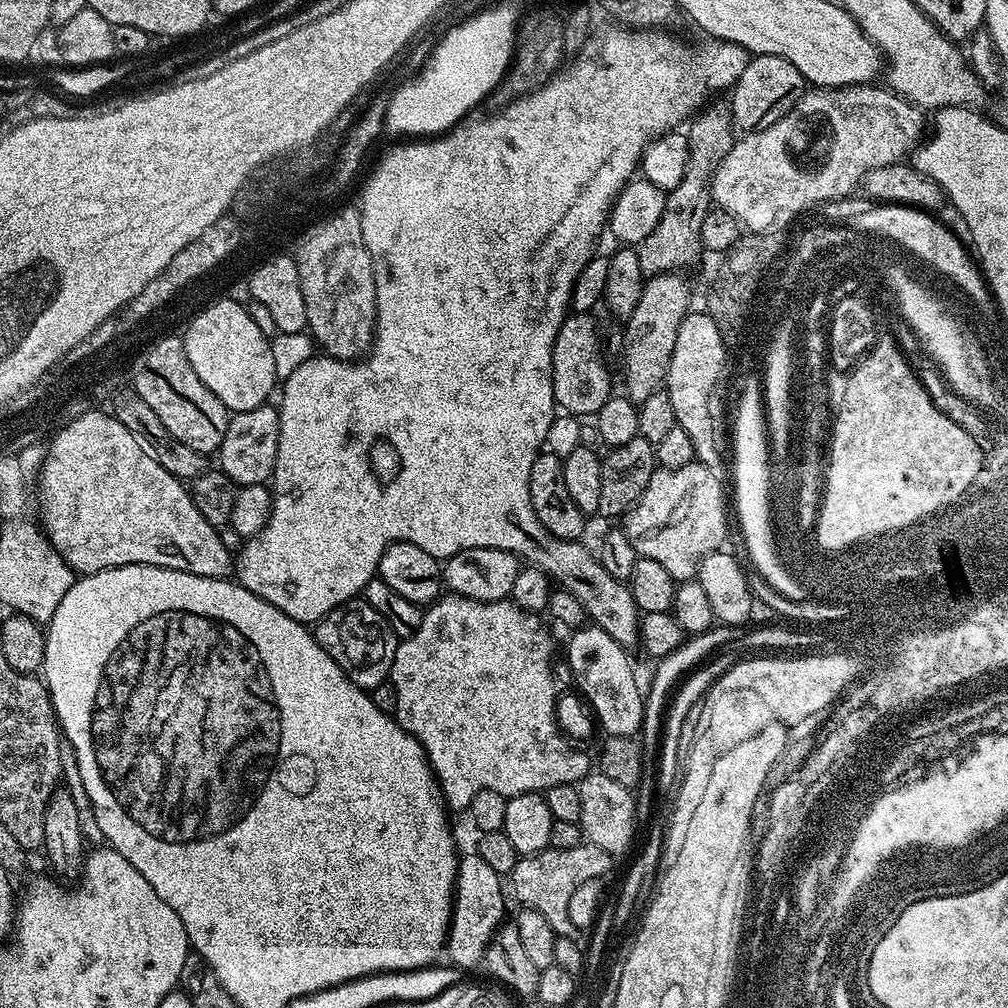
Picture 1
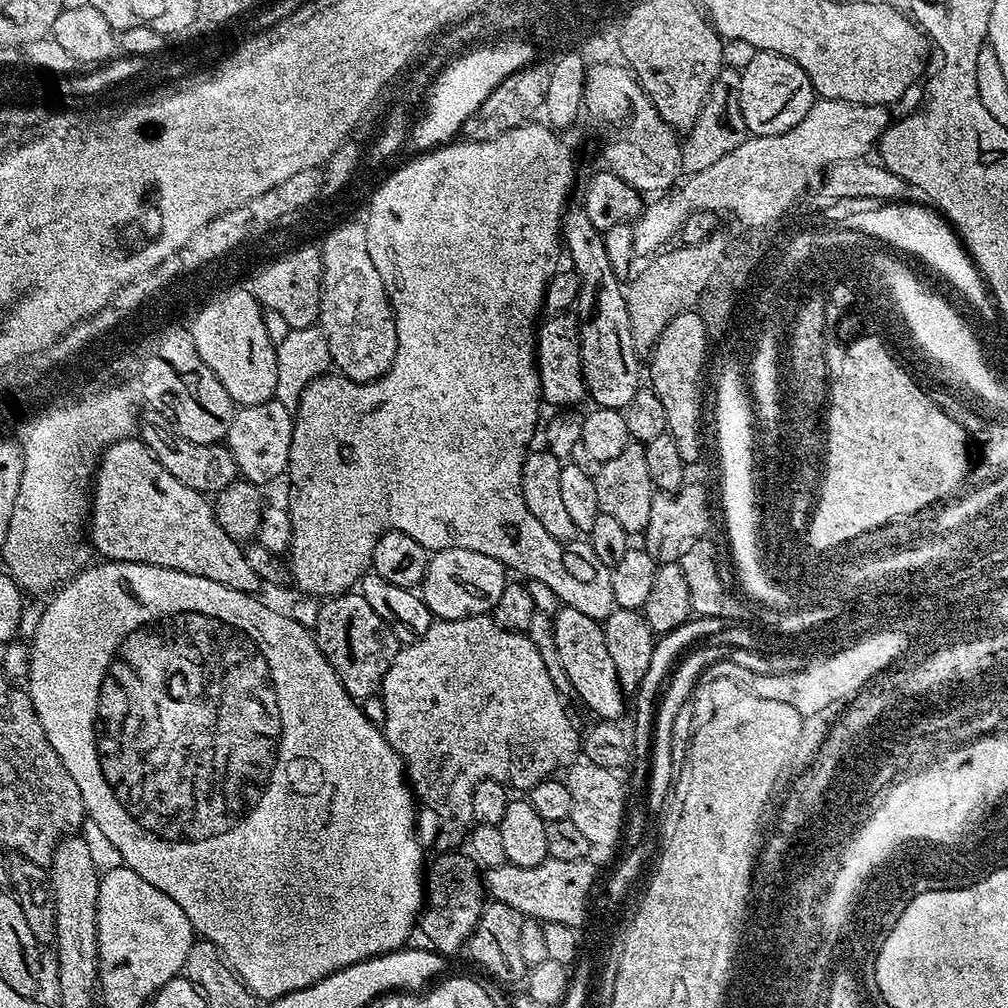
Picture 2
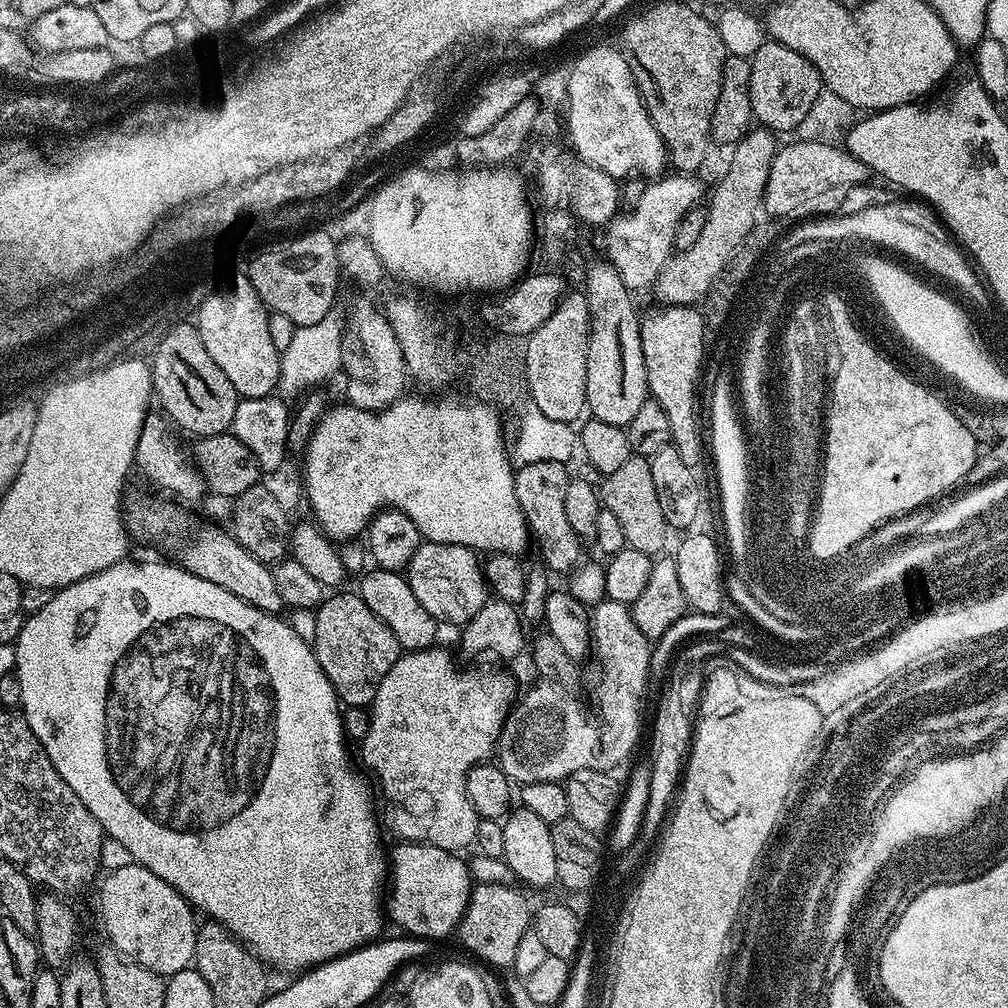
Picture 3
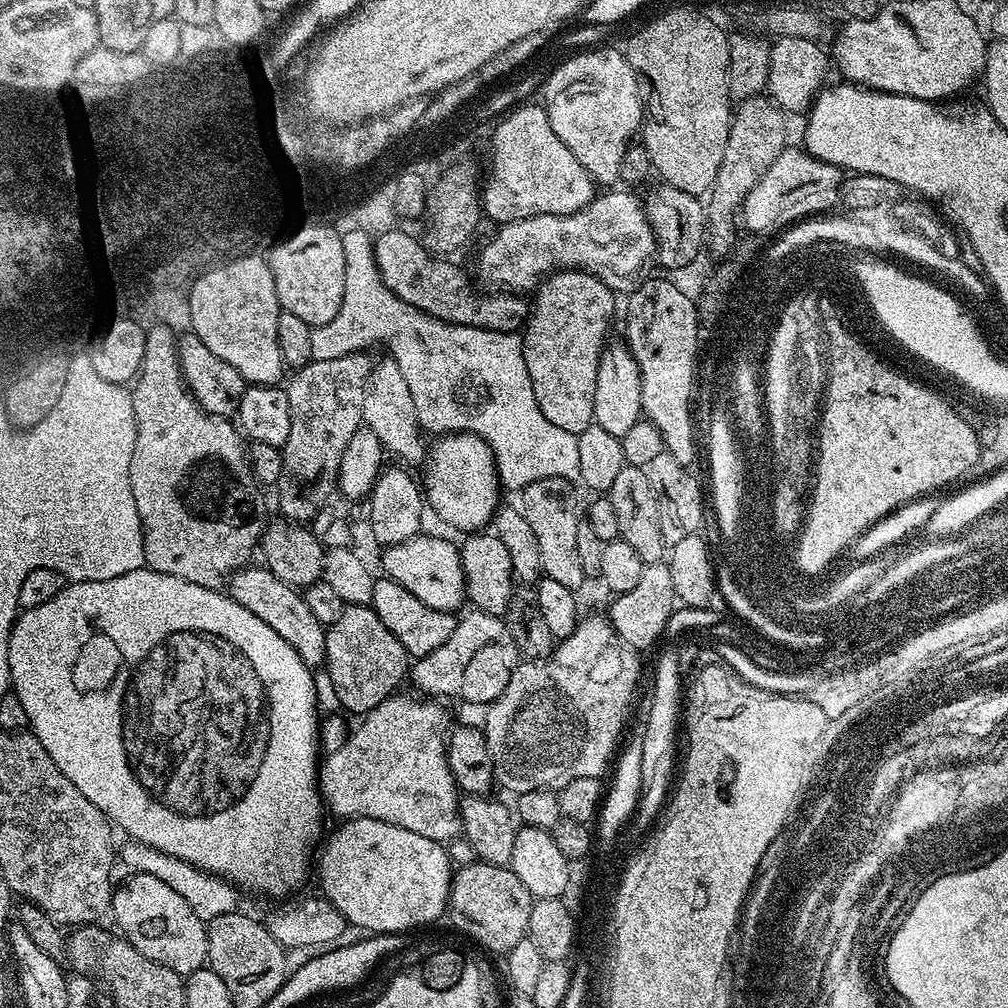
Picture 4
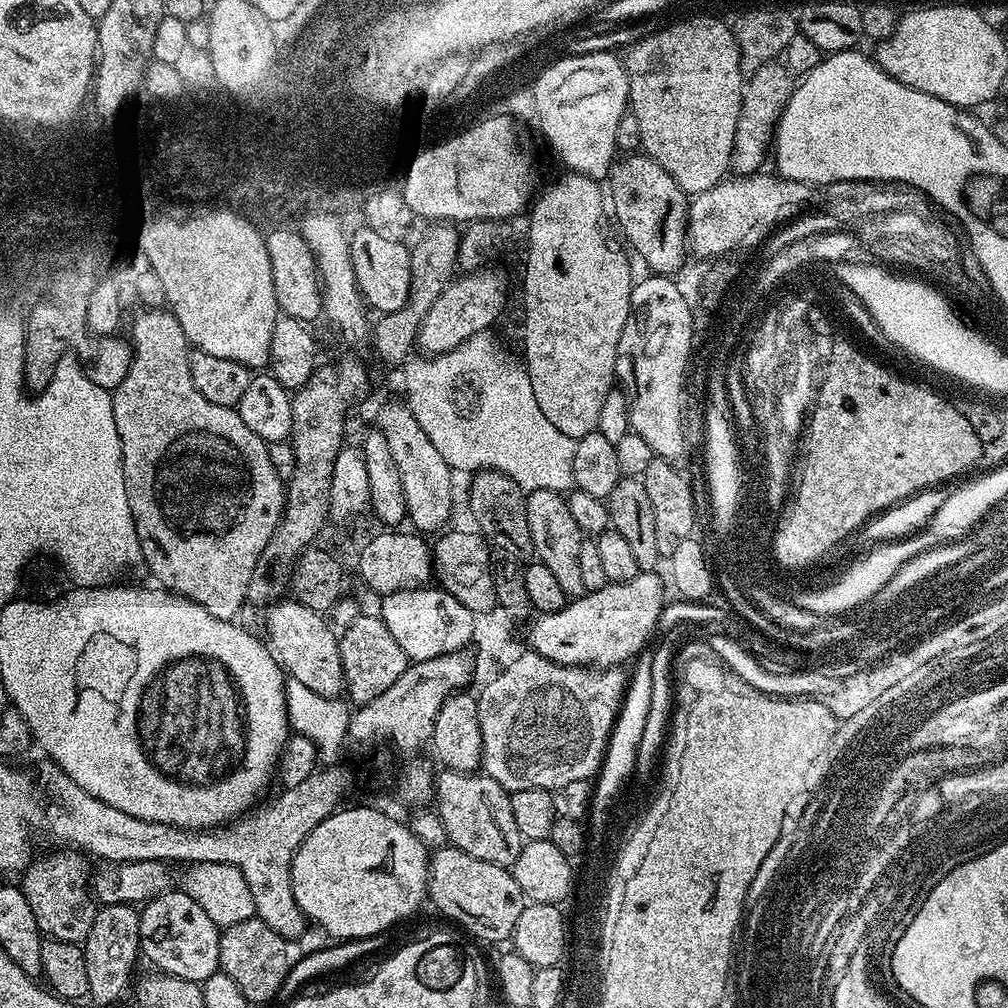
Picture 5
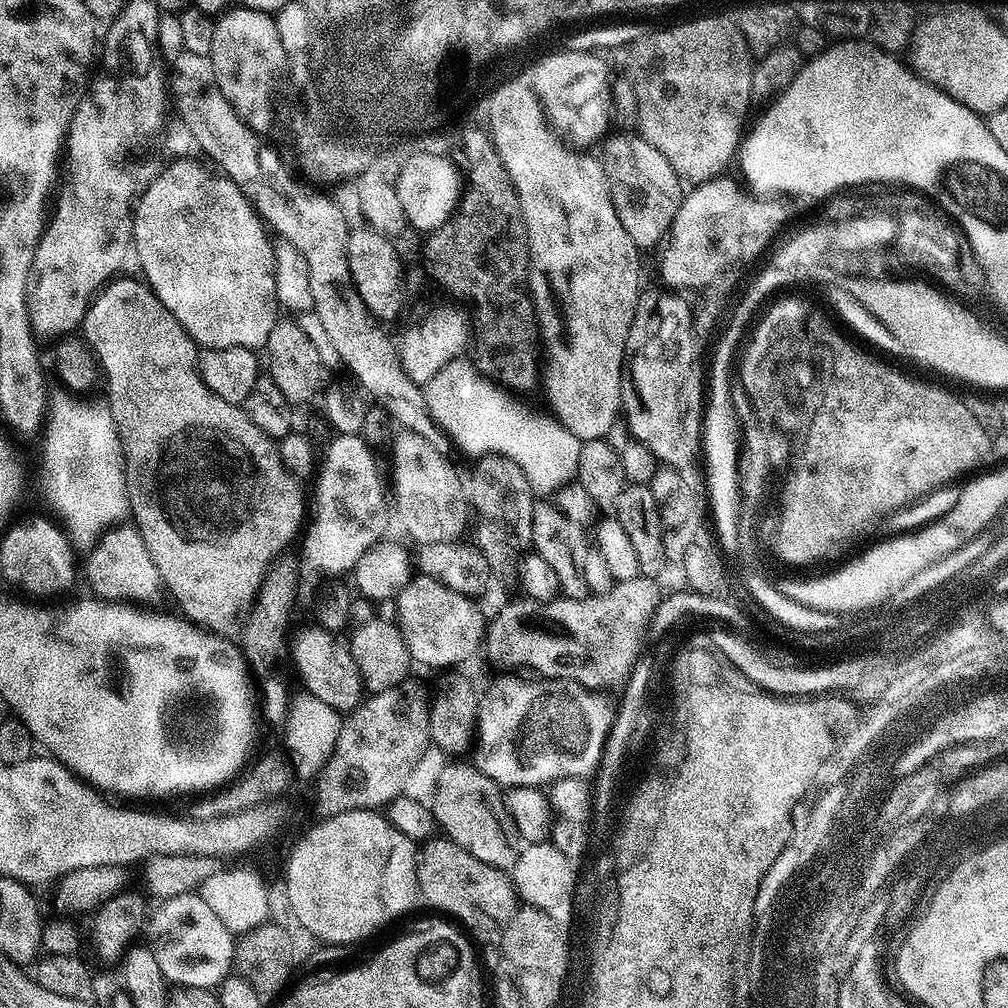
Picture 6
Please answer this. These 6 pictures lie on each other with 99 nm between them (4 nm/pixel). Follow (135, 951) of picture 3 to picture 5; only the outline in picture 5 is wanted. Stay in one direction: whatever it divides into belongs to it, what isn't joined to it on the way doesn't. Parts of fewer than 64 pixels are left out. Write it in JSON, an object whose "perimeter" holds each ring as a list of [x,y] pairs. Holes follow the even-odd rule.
{"perimeter":[[[169,890],[154,896],[139,909],[140,952],[159,971],[183,980],[202,982],[210,978],[220,966],[221,928],[183,890]]]}

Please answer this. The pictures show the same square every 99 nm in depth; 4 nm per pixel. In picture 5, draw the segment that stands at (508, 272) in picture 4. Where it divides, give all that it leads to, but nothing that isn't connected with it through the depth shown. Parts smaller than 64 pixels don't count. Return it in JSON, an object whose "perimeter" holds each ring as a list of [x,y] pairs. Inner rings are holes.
{"perimeter":[[[485,266],[479,270],[469,271],[464,277],[453,279],[441,296],[434,302],[434,306],[426,314],[426,318],[420,324],[417,336],[417,347],[422,348],[423,353],[439,354],[449,352],[462,342],[466,342],[474,334],[489,331],[492,323],[500,316],[500,311],[504,308],[504,303],[508,300],[508,280],[500,272],[495,272],[495,267]]]}

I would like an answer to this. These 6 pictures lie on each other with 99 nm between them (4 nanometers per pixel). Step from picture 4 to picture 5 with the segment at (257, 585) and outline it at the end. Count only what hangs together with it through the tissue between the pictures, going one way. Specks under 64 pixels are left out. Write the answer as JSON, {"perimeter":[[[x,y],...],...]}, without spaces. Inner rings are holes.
{"perimeter":[[[281,598],[267,605],[266,612],[268,612],[268,617],[265,618],[264,624],[268,627],[270,647],[285,673],[291,679],[302,682],[302,686],[314,690],[314,694],[322,694],[326,698],[343,697],[346,692],[346,685],[337,629],[321,613],[310,610],[310,606],[306,606],[302,601],[295,598]]]}

